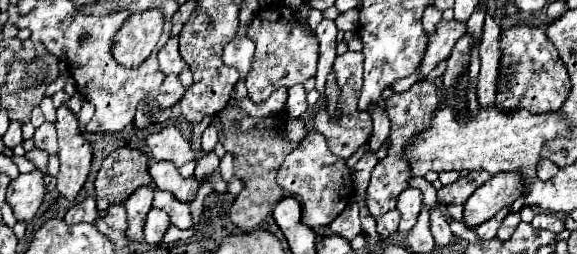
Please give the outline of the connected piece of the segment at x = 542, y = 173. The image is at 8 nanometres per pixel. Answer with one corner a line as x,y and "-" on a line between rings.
540,159
537,165
537,177
542,181
546,181
554,177
558,170
559,167
554,165
552,161
548,161
548,159

